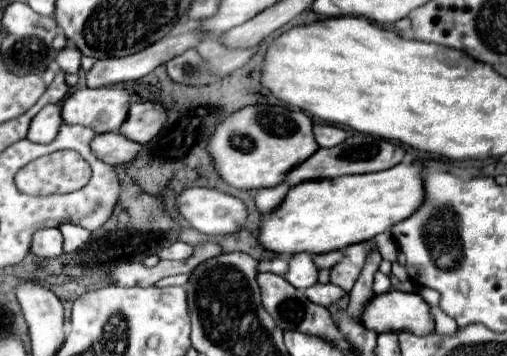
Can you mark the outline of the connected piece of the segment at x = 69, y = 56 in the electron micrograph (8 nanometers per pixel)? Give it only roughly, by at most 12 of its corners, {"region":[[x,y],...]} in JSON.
{"region":[[66,45],[56,63],[64,73],[80,71],[80,49]]}

